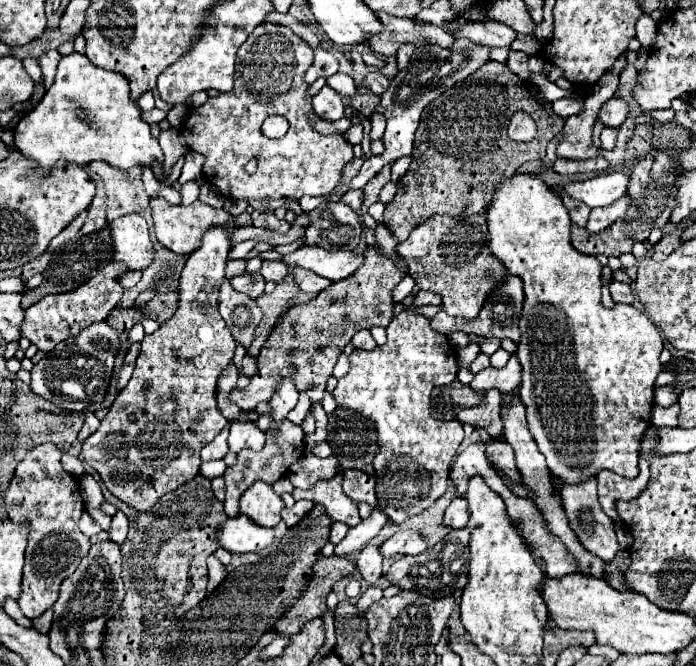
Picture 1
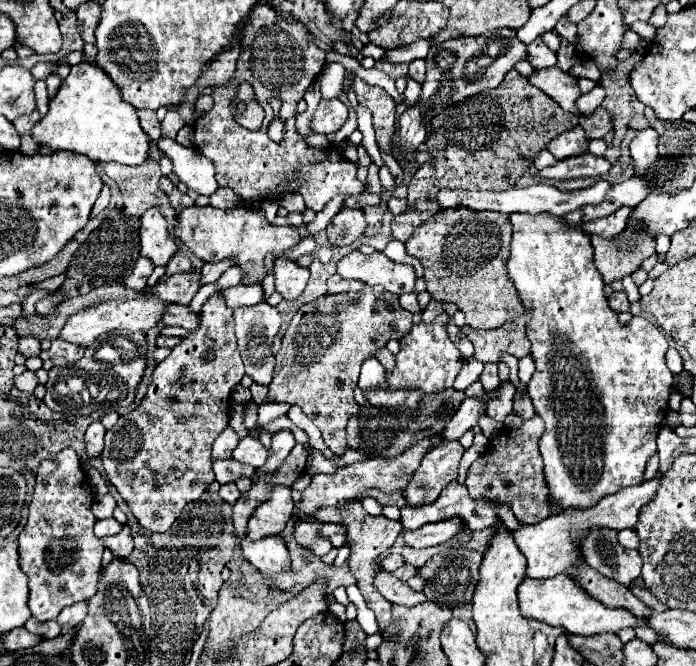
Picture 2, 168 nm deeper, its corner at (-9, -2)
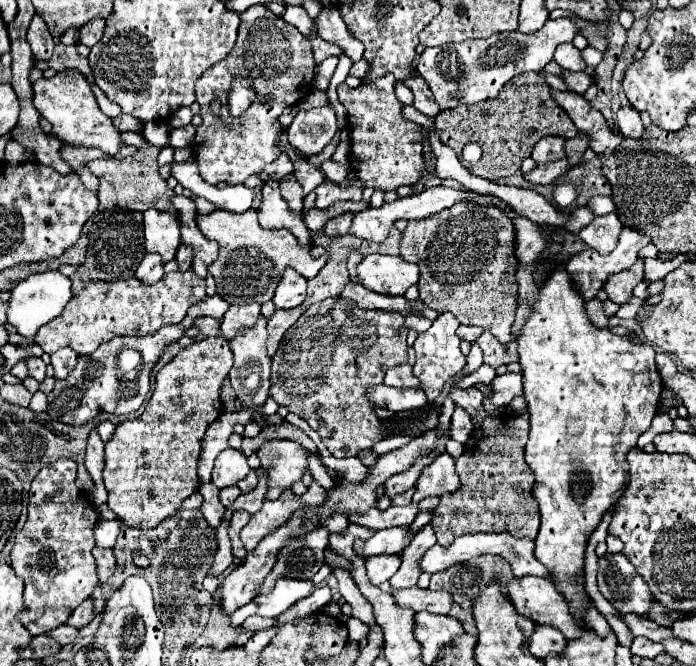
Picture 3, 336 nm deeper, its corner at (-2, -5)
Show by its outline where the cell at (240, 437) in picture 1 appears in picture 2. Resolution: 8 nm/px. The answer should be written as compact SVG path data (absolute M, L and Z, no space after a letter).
M246 436L246 438L240 440L240 444L236 446L232 458L238 460L238 462L244 462L244 464L250 464L250 466L254 466L254 468L260 468L260 466L266 462L266 458L268 458L268 450L266 450L258 440Z

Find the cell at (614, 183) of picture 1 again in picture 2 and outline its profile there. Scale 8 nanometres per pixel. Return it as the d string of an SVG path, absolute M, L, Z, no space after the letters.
M600 180L596 182L592 188L584 188L584 190L574 190L574 192L562 192L554 186L548 184L536 184L536 186L526 186L526 188L518 188L512 186L504 192L484 192L484 190L440 190L436 196L436 202L440 208L456 208L456 206L466 206L470 210L494 210L500 214L514 214L514 212L526 212L526 214L550 214L550 216L564 216L568 212L574 212L586 204L598 204L602 202L604 194L608 192L608 182Z

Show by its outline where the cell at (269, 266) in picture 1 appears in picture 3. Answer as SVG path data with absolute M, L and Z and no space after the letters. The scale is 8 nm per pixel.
M285 269L275 295L273 303L277 309L291 309L303 303L305 299L305 289L307 289L307 279L301 277L295 269Z

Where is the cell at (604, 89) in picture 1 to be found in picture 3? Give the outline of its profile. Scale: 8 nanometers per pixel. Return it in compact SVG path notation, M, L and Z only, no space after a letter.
M549 135L543 137L535 147L531 157L537 163L551 163L551 161L559 161L565 157L565 139L557 137L557 135Z

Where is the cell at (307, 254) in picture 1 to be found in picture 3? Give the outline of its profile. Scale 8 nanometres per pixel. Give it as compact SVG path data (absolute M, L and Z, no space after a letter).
M367 255L357 265L357 279L367 289L383 295L405 295L417 283L419 269L393 255Z

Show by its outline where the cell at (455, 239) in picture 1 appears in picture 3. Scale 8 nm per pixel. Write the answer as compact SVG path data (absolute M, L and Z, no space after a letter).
M459 203L443 213L427 219L409 221L401 233L401 257L415 263L421 271L419 277L419 297L421 301L439 311L453 313L463 325L477 325L493 333L501 343L511 341L511 325L517 309L517 283L515 283L515 229L511 219L497 207L481 207L475 203Z

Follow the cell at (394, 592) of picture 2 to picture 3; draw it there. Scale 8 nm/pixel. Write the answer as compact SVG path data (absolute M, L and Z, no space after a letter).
M397 589L397 593L393 593L393 599L397 601L397 605L401 605L403 609L413 609L417 611L429 611L429 613L439 613L439 615L447 615L453 599L449 593L445 591L429 591L429 589Z

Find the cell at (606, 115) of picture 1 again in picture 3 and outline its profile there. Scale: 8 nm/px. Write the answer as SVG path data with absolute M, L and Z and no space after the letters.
M577 133L577 137L573 137L573 139L567 139L567 143L565 143L565 153L567 153L567 159L569 159L569 163L579 163L581 159L583 159L583 153L585 153L585 149L589 147L589 137L585 137L583 133Z

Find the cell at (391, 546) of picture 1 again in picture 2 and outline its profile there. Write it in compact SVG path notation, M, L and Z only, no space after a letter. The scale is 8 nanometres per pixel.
M388 554L380 564L384 566L384 570L394 572L394 570L398 570L398 568L404 564L404 558L402 558L400 554Z

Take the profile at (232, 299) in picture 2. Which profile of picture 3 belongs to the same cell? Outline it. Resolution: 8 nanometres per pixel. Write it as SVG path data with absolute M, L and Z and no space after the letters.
M219 295L205 297L205 301L201 301L201 305L193 305L193 309L189 309L189 313L185 315L185 321L177 325L161 327L155 335L145 335L145 337L113 337L113 341L99 345L99 349L91 353L91 357L79 357L69 377L65 381L57 381L55 389L47 395L49 417L69 425L83 425L93 421L101 411L115 415L135 413L145 401L145 395L149 391L151 369L159 359L161 351L165 349L165 345L181 339L183 331L191 327L195 317L207 315L221 321L227 309L229 303L225 303L223 297Z

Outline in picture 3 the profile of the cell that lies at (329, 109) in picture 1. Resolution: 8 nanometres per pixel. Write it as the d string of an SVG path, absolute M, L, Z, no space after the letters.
M333 107L299 111L289 125L289 143L305 157L319 153L337 133L337 115Z

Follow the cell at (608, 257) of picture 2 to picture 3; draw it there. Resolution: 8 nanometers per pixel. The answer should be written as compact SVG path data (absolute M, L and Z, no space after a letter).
M641 257L629 269L609 277L609 281L605 281L603 285L603 291L609 295L613 303L623 305L633 295L633 287L639 281L643 281L643 259Z

